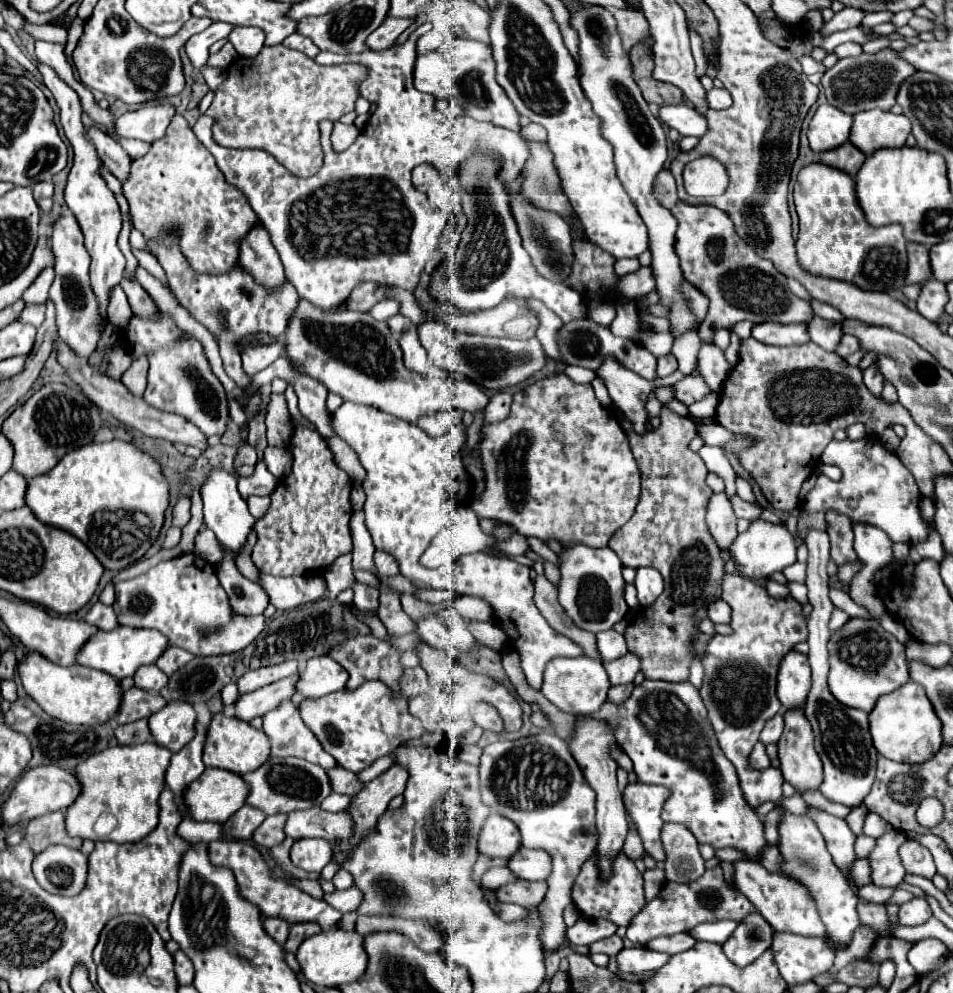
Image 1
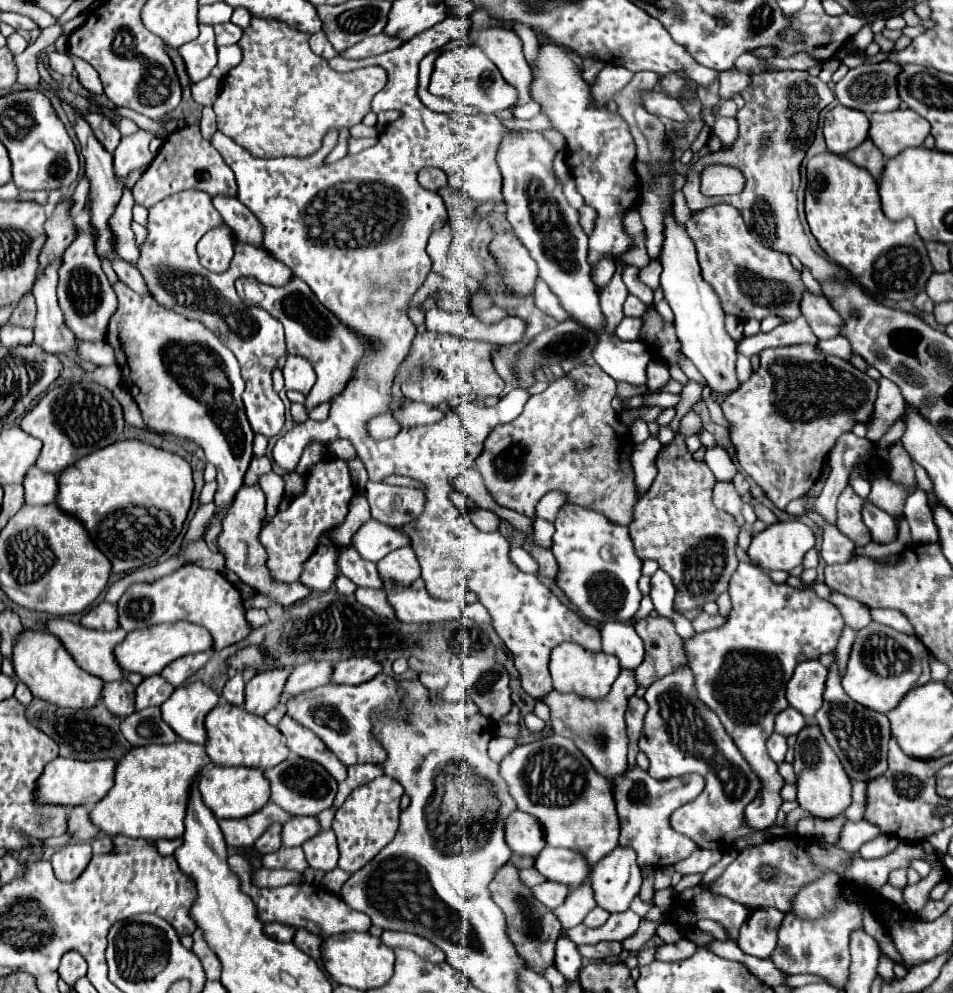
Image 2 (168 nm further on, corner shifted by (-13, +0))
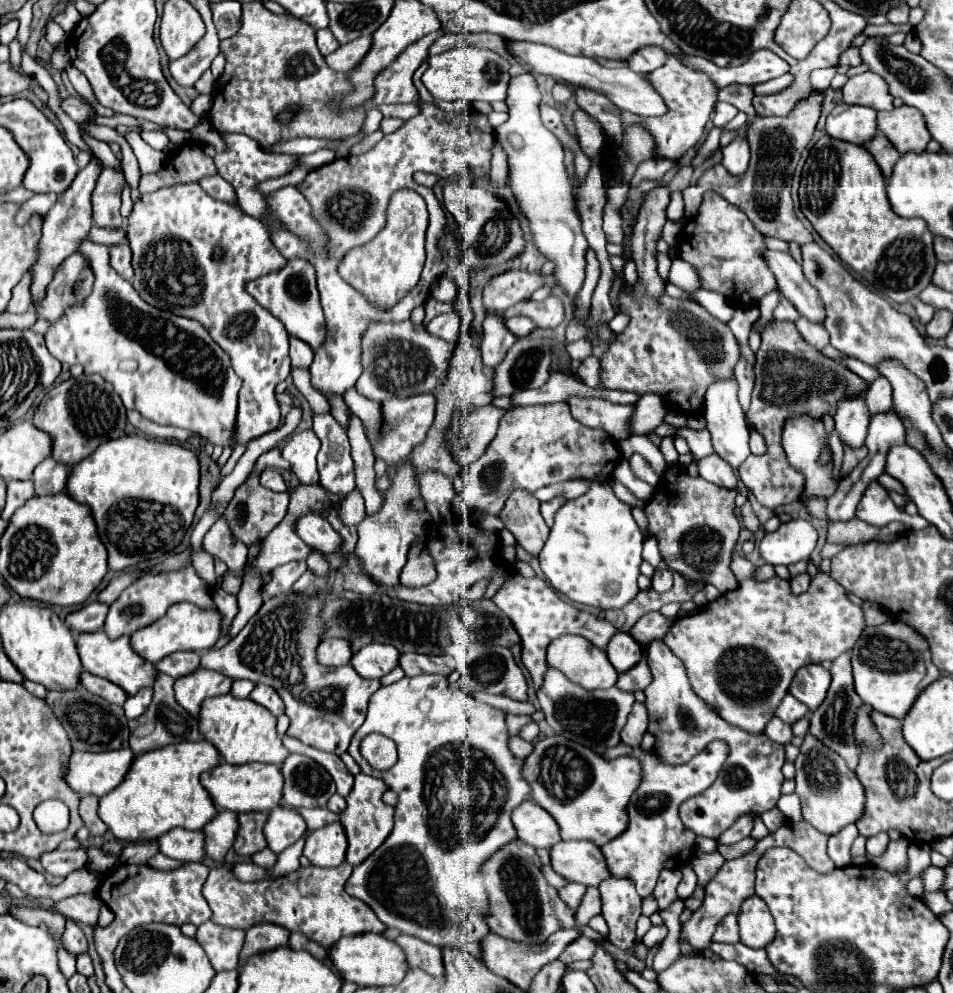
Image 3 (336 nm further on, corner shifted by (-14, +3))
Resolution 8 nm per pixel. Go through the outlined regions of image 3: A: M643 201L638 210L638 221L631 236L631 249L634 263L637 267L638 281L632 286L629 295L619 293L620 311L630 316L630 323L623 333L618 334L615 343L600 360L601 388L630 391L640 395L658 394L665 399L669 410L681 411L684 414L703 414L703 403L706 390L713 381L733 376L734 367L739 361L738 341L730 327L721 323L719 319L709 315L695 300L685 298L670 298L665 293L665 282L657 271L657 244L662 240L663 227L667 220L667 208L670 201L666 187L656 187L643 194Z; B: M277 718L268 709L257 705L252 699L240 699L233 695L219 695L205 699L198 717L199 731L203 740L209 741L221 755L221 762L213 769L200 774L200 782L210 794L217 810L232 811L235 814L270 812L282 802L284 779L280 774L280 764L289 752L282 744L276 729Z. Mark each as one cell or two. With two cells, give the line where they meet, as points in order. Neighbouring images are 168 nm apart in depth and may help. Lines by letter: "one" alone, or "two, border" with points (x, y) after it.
A: one
B: two, border (222, 760), (238, 764), (258, 761), (279, 765)

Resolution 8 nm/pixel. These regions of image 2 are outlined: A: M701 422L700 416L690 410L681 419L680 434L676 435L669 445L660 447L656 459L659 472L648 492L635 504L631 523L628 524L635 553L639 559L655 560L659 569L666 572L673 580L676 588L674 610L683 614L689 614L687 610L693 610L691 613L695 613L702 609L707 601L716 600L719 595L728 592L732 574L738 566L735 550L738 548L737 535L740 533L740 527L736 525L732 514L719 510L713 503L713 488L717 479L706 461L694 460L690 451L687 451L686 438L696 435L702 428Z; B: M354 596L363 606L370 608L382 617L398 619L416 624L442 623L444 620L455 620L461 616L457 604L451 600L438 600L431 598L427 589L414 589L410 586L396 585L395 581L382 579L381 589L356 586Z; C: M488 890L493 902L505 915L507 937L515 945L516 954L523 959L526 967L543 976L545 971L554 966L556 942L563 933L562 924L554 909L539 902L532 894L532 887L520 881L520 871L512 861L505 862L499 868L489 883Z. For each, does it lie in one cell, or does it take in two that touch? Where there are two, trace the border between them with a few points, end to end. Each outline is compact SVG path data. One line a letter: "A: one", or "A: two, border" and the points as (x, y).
A: one
B: two, border (381, 589), (385, 595), (386, 602), (396, 618)
C: one

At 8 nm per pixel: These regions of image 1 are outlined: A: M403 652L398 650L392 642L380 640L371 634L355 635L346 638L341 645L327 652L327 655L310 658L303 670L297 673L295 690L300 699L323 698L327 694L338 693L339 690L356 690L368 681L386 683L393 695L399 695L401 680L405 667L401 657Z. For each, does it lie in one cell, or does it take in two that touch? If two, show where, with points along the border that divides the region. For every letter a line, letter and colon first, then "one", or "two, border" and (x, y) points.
A: two, border (327, 655), (337, 661), (347, 672), (348, 677), (344, 684), (345, 688)

